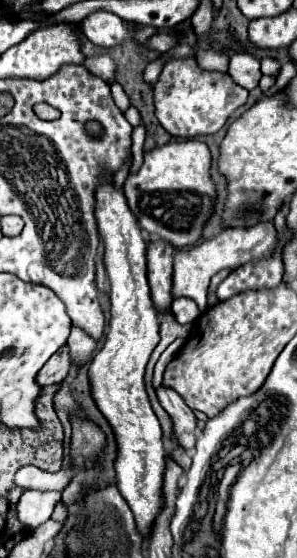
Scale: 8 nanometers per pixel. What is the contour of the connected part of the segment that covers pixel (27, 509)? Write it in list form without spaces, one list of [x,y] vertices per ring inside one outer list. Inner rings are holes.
[[[24,491],[18,501],[18,521],[28,529],[36,529],[50,519],[52,509],[58,501],[60,491]]]

